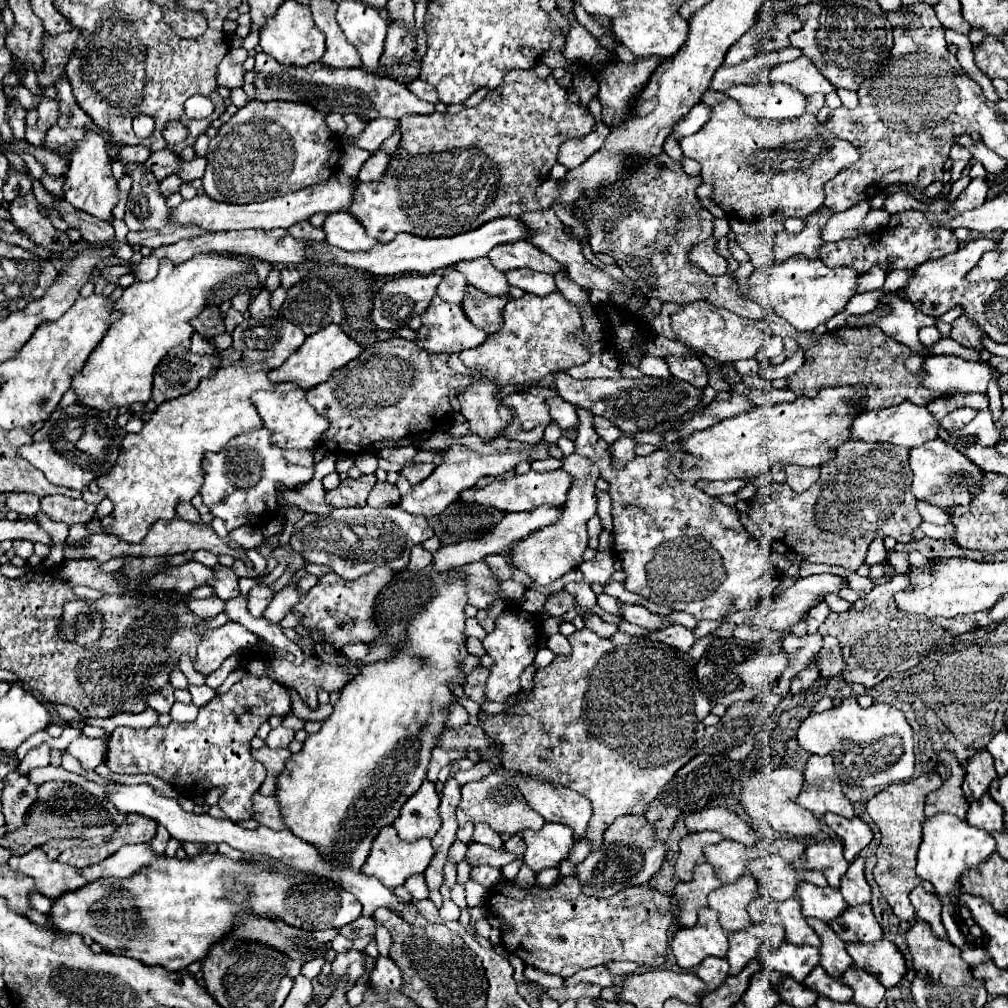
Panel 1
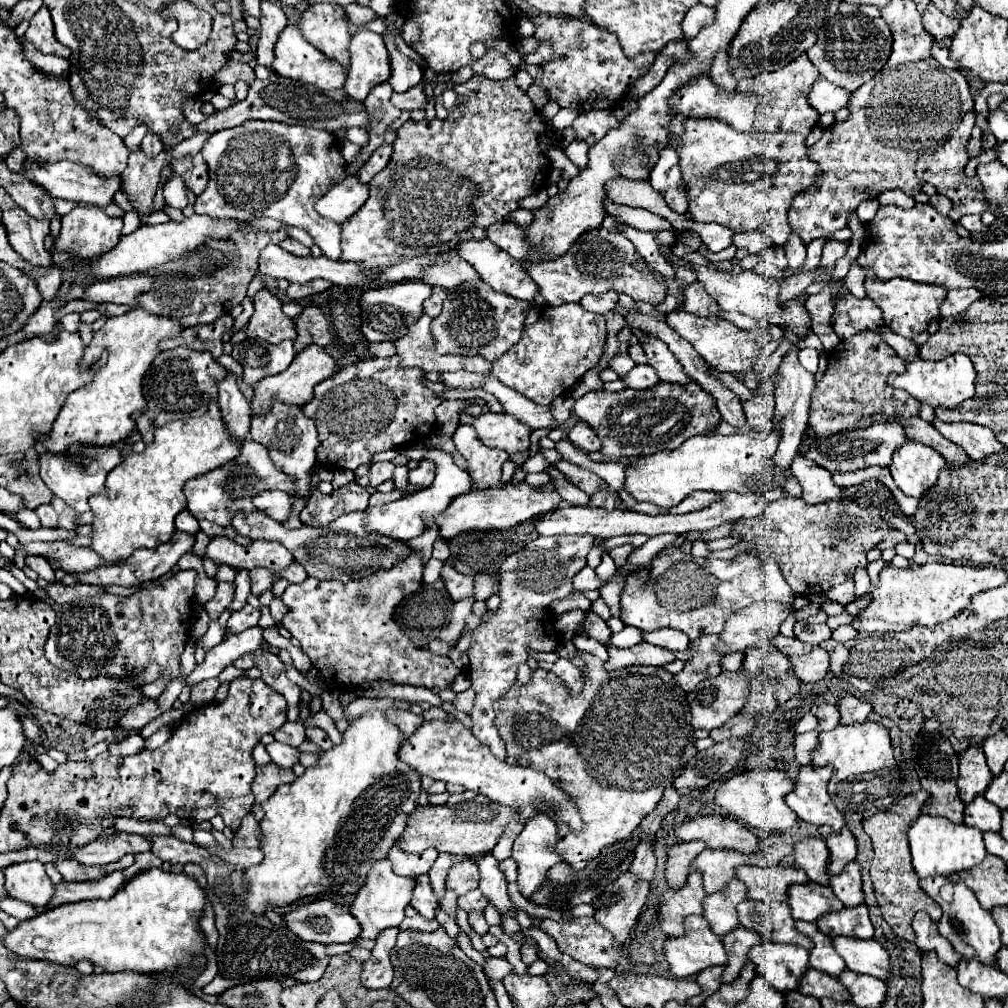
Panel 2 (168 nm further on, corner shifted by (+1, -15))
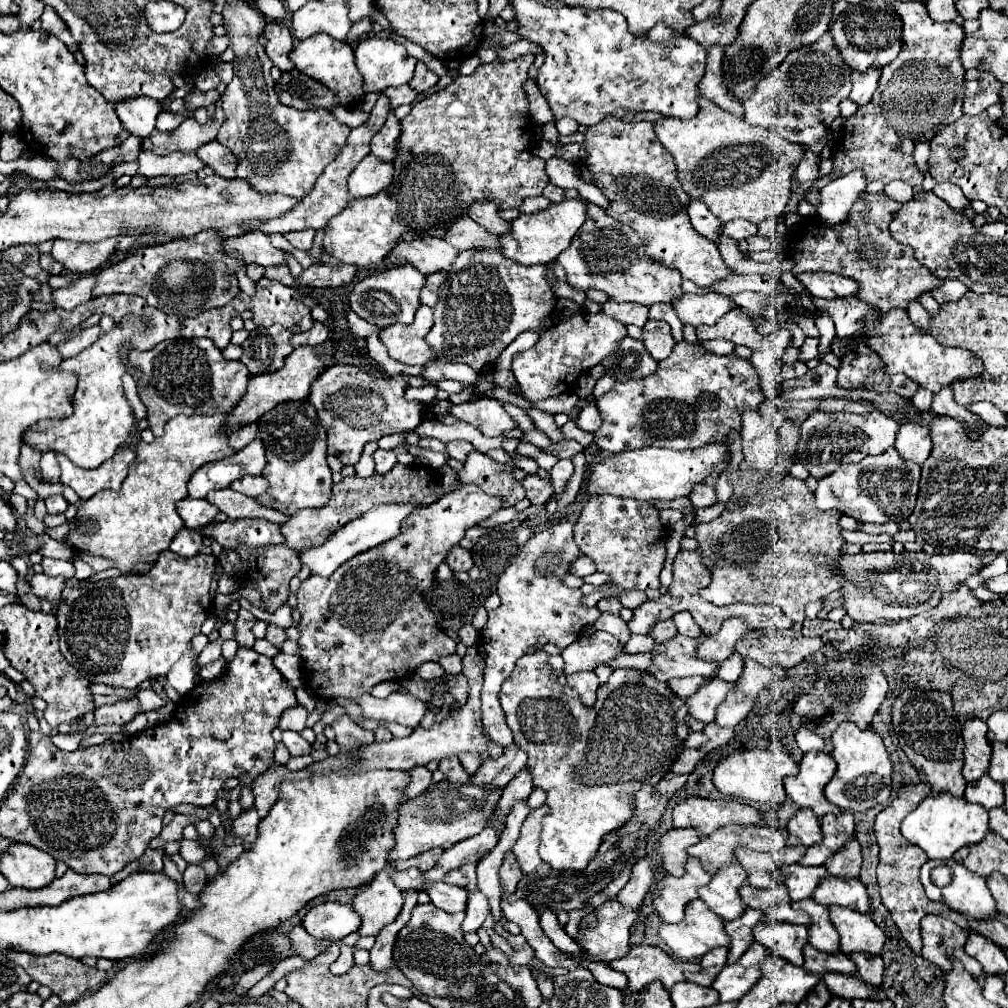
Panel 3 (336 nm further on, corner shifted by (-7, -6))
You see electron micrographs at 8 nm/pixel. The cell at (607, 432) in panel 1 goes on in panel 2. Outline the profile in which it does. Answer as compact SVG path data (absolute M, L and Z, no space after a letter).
M577 421L575 423L575 427L569 431L569 441L575 443L585 453L591 453L591 451L599 451L601 449L601 441L599 441L597 433L585 421Z

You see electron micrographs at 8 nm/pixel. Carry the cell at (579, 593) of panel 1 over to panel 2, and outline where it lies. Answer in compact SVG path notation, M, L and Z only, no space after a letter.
M589 611L583 627L585 627L585 633L587 633L589 637L597 639L597 641L603 643L603 645L605 645L605 643L609 641L609 637L611 637L611 629L607 627L607 623L605 623L603 619L599 619L599 615L595 615L593 611Z

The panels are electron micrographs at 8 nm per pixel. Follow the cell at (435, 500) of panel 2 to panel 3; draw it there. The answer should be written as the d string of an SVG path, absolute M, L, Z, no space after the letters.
M407 502L407 504L383 504L383 506L373 506L371 510L367 510L367 514L355 518L355 522L347 522L347 526L343 526L343 530L337 530L335 534L329 536L329 540L321 546L315 546L315 548L309 548L309 550L303 550L299 554L301 562L307 564L311 568L311 574L319 574L319 576L331 576L343 562L351 560L353 556L377 546L377 544L383 544L395 536L399 536L399 530L401 530L401 522L403 518L407 518L407 514L411 514L419 504L417 502Z

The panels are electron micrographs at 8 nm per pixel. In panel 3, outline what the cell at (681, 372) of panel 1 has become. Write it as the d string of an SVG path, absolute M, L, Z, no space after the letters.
M649 320L643 326L643 344L647 348L647 352L659 362L663 358L667 358L675 346L675 340L671 336L671 328L667 322L663 320Z

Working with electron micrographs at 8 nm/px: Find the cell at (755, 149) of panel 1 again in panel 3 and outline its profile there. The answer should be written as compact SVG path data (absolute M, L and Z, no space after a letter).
M699 98L699 114L691 120L679 120L679 118L663 118L655 122L655 132L661 140L661 144L673 154L677 164L677 176L683 186L683 190L699 198L707 204L711 214L715 214L723 224L729 220L749 220L753 224L777 216L787 200L791 198L791 178L795 172L795 166L799 160L809 152L807 146L787 142L783 136L769 132L759 126L751 126L745 120L733 116L731 112L719 108L707 98Z

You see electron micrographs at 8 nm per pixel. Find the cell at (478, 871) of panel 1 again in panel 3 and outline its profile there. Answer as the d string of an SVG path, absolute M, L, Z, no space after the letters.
M467 890L467 918L463 920L463 932L475 932L489 914L489 902L481 890Z

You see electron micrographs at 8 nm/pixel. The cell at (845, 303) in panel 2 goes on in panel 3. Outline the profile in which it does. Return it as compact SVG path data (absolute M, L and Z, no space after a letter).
M803 272L797 276L797 280L805 284L815 298L835 300L835 298L847 298L859 294L859 282L855 282L853 278L843 278L839 274Z

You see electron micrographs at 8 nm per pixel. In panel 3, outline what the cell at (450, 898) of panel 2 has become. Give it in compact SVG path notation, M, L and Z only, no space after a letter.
M417 904L409 924L399 932L393 948L393 960L421 994L481 1002L481 994L487 984L479 968L477 952L463 940L463 918L465 912L447 914L435 906Z

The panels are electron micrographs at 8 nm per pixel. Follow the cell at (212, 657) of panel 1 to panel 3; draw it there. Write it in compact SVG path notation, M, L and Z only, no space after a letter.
M137 698L107 704L95 710L95 724L127 724L141 712L141 702Z

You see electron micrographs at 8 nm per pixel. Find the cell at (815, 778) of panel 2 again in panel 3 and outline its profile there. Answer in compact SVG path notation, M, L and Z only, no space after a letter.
M807 752L799 764L799 774L785 778L785 790L799 808L811 808L819 818L825 814L843 814L823 798L827 782L833 778L837 766L827 752Z

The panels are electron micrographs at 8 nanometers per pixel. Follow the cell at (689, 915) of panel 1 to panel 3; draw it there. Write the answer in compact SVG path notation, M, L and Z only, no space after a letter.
M689 858L681 878L665 876L653 890L653 906L663 922L679 924L685 916L685 906L697 900L697 890L705 886L711 876L703 870L697 858Z

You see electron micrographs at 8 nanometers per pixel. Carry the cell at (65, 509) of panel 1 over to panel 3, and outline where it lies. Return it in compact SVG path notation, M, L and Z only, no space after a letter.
M49 496L45 498L45 506L49 514L63 514L67 510L67 500L63 496Z

